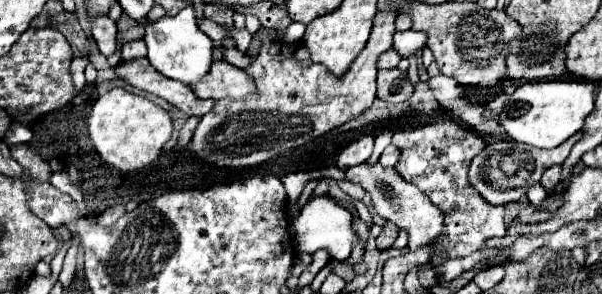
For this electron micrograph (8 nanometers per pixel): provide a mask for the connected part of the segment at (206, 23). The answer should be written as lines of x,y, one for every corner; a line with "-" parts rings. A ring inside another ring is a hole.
201,19
201,21
197,21
197,25
199,25
199,29
203,31
203,33
207,33
213,41
215,41
215,45
219,45
219,41
225,37
225,29
223,27
219,27
215,21
211,21
211,19

